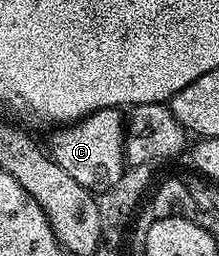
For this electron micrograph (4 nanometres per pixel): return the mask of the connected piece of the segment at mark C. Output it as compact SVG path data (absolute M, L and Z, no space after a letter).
M99 109L78 121L61 124L46 144L47 152L76 182L89 191L103 191L114 185L126 170L124 135L126 117L120 109Z

